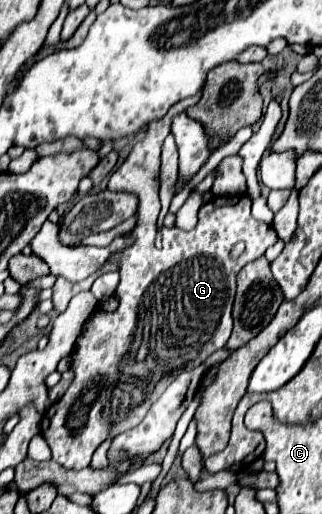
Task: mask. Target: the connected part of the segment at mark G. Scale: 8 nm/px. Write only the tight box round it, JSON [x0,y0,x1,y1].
[41,93,277,469]

